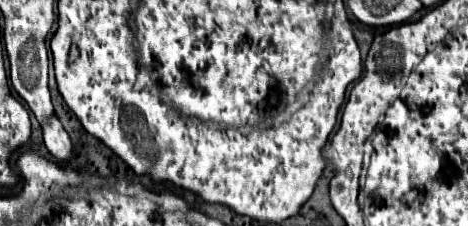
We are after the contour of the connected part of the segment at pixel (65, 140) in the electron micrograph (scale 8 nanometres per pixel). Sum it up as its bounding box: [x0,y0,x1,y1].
[43,115,73,161]

